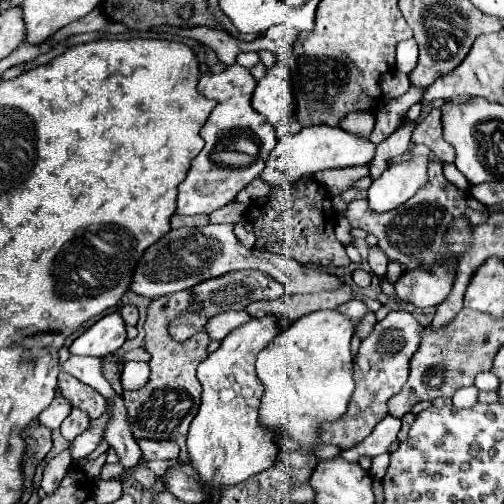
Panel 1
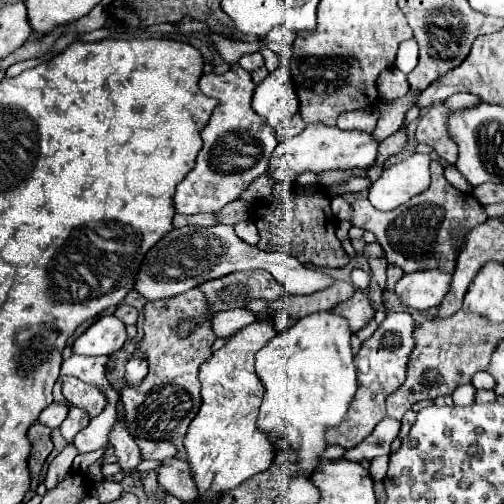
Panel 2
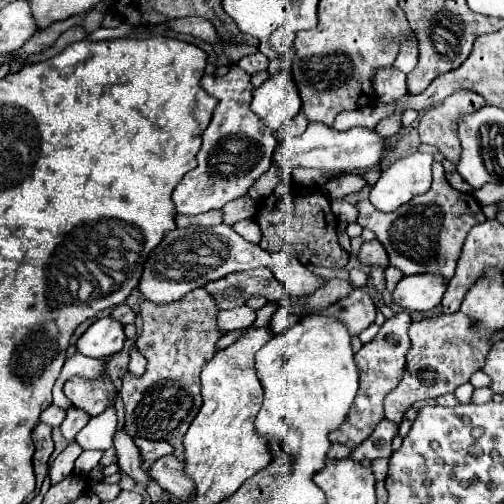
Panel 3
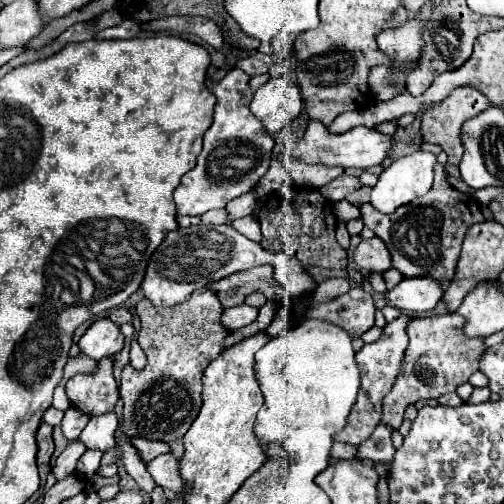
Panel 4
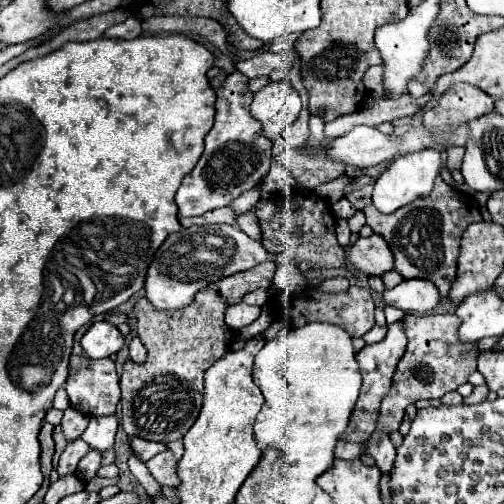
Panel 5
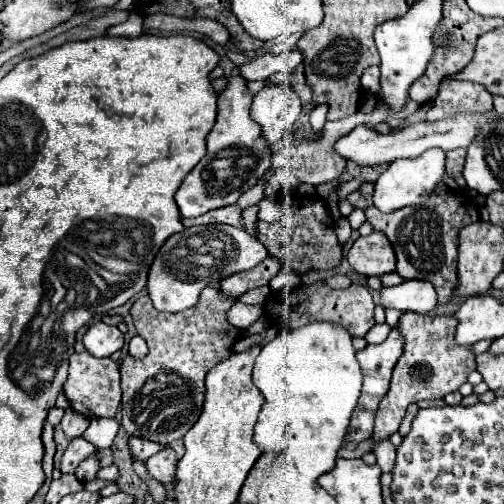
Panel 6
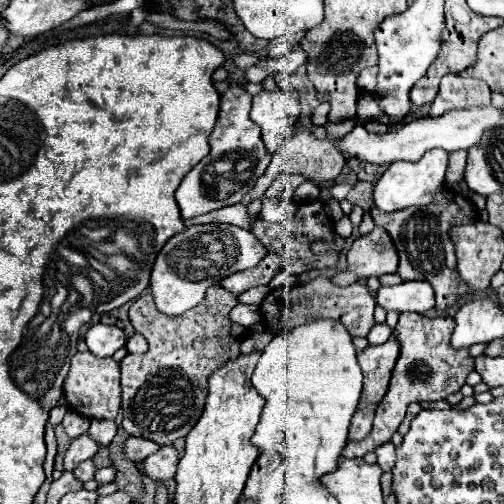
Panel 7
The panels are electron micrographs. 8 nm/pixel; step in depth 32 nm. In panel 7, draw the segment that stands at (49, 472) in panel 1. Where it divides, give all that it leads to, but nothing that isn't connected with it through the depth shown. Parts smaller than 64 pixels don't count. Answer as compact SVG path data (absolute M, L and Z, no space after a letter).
M82 434L80 438L74 438L66 456L64 456L64 470L72 472L80 462L92 458L96 452L98 452L98 444L88 434Z

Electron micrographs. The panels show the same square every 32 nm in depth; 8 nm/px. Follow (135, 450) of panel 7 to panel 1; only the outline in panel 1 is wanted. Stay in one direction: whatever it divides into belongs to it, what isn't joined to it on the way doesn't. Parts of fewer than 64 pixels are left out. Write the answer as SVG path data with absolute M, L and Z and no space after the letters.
M138 440L142 454L146 460L168 460L168 458L178 458L178 444L172 440L166 442L154 442L154 440Z

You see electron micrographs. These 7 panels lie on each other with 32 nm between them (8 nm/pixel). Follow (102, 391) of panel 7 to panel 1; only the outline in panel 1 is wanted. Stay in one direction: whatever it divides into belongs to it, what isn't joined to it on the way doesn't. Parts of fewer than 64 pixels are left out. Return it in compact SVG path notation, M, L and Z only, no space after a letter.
M60 372L58 388L72 402L72 406L84 410L90 416L90 420L96 420L106 412L106 398L96 390L92 390L90 386L76 380L74 376Z

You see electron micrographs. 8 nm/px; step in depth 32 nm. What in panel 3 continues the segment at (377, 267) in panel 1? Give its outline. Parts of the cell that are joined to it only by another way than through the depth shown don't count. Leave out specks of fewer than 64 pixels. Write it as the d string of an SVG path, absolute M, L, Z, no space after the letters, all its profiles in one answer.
M370 268L370 280L376 286L378 292L386 290L386 278L384 278L384 268Z

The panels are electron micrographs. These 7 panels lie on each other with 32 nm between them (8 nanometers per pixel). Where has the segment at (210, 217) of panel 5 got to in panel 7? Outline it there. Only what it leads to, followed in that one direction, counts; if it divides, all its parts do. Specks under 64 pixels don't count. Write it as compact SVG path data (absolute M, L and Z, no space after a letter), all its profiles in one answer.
M236 204L236 206L228 206L228 208L222 208L222 210L216 210L216 212L210 212L210 214L204 214L204 216L198 216L196 220L186 220L184 224L186 226L192 226L192 224L208 224L208 222L228 222L228 224L234 224L234 226L242 226L242 228L248 228L250 220L248 220L248 208L242 206L242 204Z

